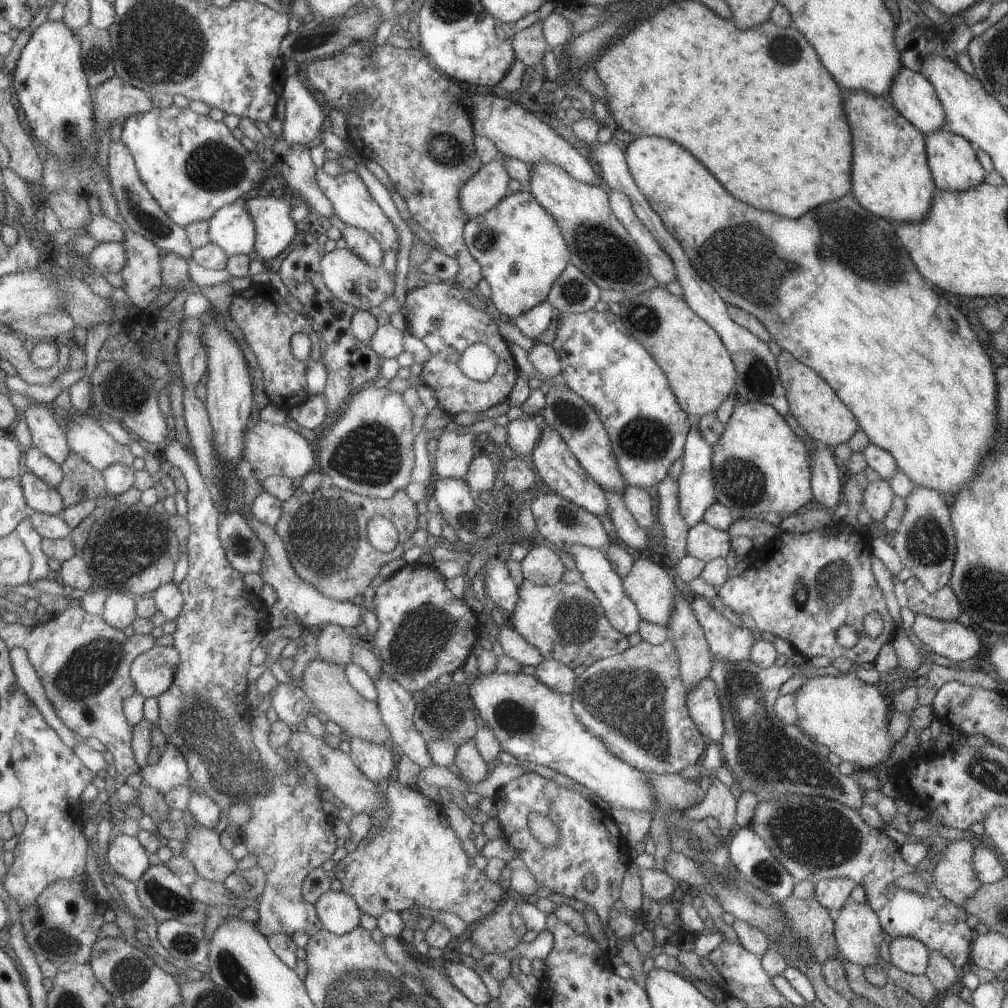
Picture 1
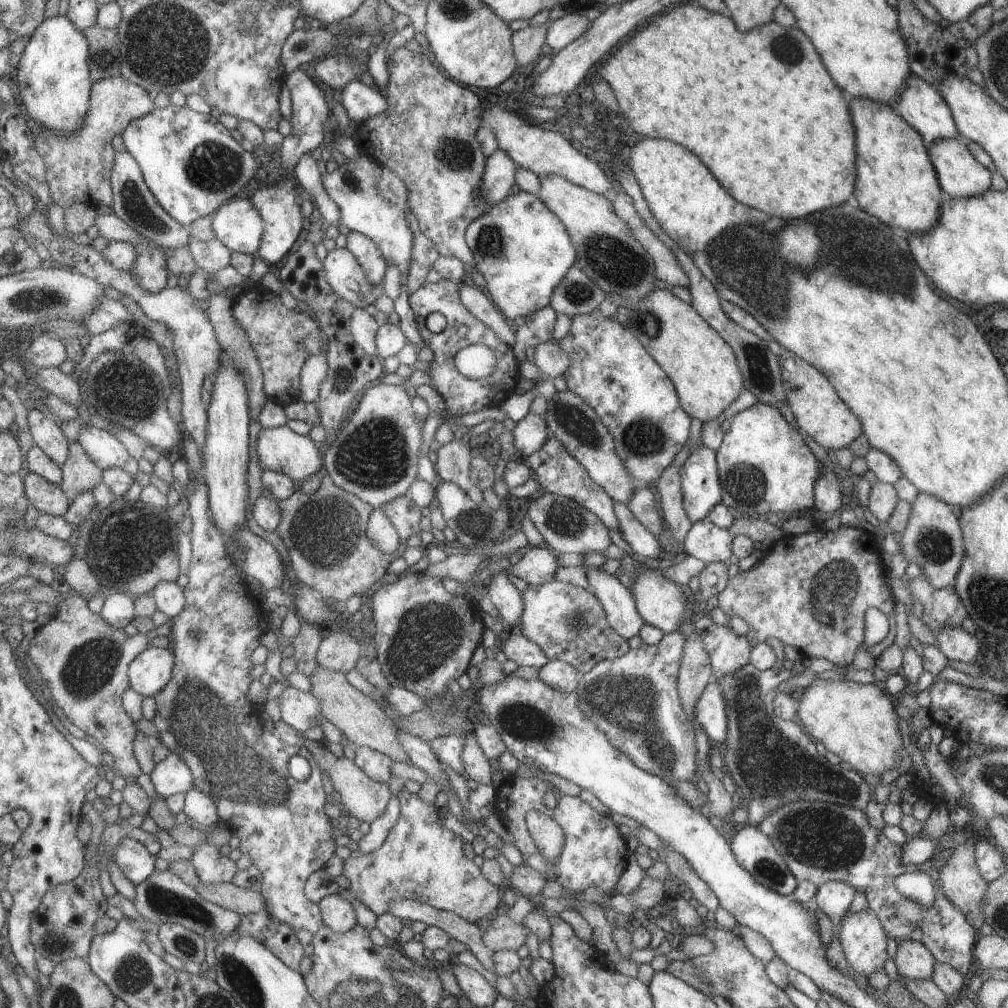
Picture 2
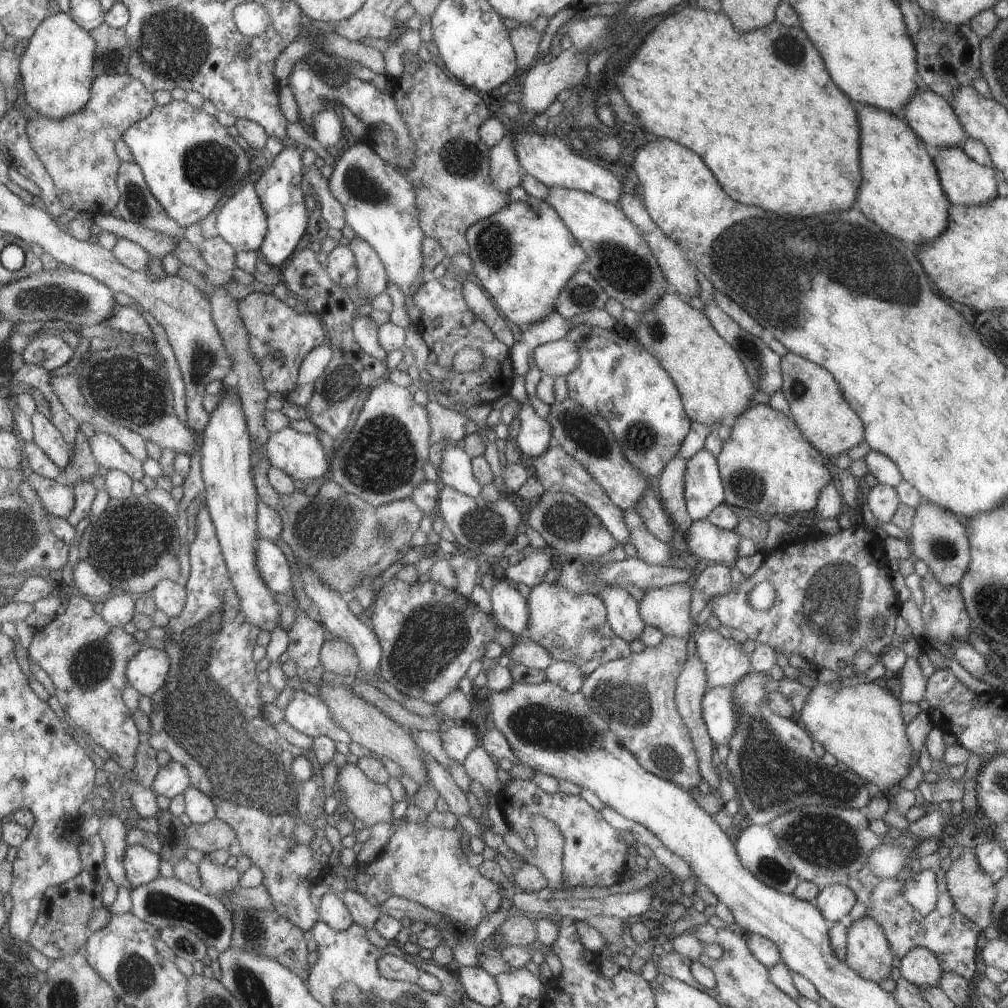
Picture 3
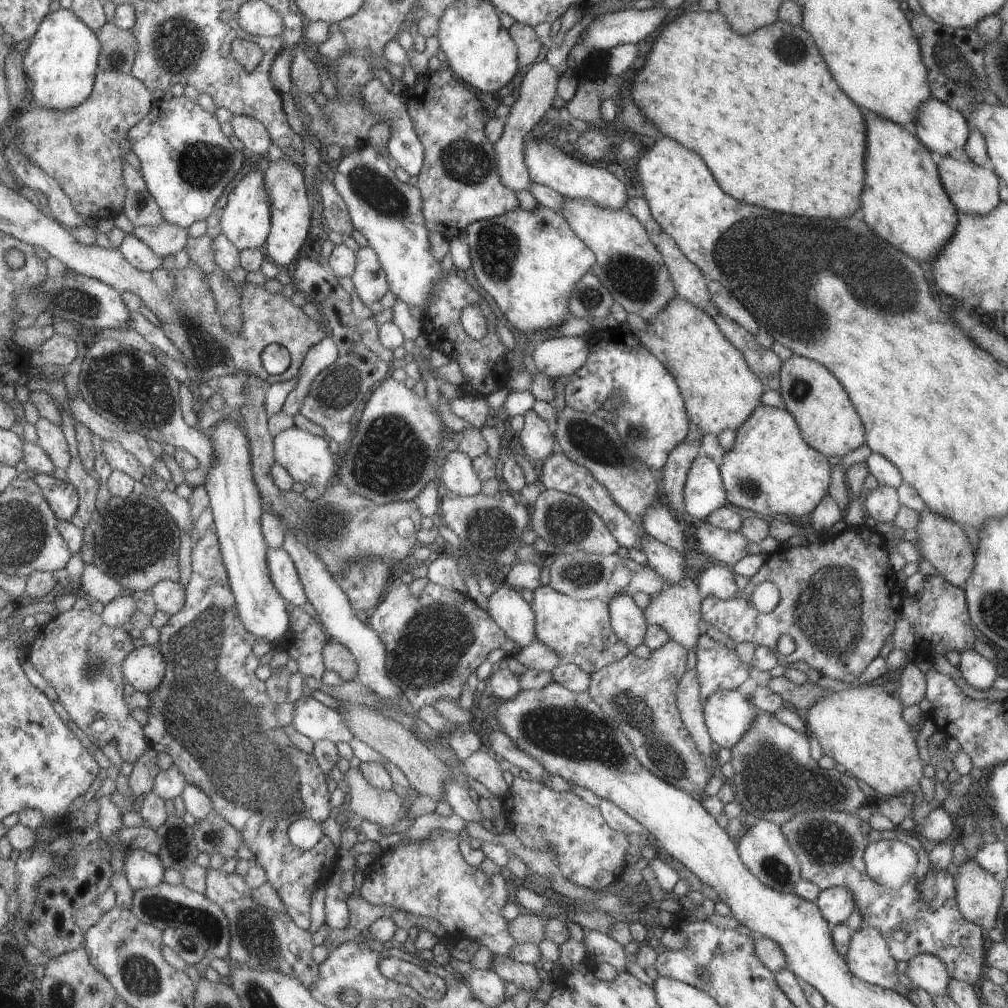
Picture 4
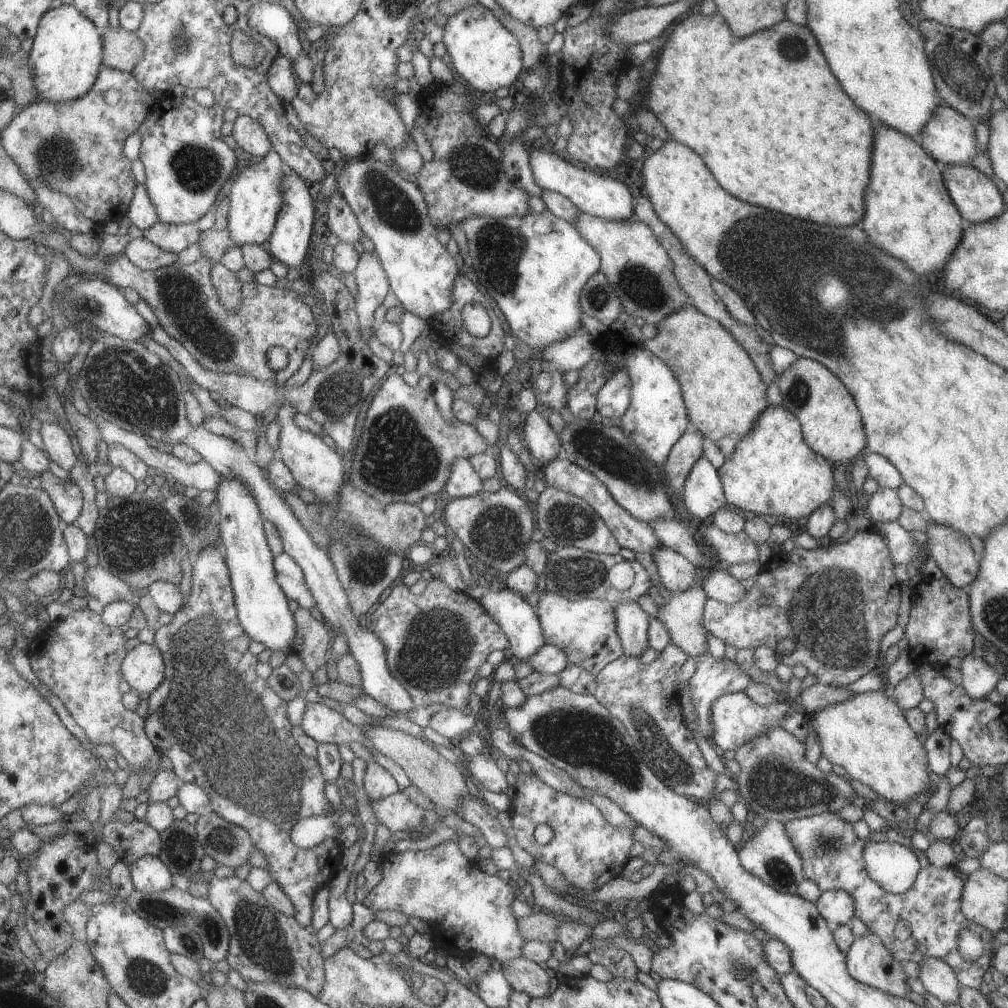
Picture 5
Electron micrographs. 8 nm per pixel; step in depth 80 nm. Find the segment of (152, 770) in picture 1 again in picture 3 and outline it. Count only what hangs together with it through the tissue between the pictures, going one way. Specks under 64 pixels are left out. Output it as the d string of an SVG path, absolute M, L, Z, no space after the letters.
M171 759L164 766L158 767L150 786L155 794L170 799L190 786L189 773L182 764Z

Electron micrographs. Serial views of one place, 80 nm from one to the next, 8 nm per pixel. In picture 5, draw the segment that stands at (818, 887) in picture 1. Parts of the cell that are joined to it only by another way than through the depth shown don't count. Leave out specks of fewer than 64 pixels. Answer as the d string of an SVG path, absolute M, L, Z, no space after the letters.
M841 889L822 891L814 905L831 927L847 925L854 916L854 900Z

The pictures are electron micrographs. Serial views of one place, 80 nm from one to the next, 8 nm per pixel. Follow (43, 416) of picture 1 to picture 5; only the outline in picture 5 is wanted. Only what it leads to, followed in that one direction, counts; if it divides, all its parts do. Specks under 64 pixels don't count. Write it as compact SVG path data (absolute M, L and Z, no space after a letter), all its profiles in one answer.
M40 423L39 436L43 443L43 451L47 458L57 464L63 470L69 470L76 461L70 435L68 435L57 423Z

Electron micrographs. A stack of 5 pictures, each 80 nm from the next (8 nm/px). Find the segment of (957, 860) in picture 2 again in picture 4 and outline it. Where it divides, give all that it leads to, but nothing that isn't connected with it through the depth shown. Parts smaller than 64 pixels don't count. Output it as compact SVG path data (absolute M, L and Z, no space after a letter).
M967 858L952 876L956 903L965 920L974 922L985 932L994 928L1002 899L1002 886L974 858Z

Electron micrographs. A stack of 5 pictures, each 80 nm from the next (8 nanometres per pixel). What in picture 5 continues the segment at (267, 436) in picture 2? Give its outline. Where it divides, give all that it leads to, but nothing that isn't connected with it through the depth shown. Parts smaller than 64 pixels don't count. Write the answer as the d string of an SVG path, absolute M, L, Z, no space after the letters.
M284 402L276 410L276 420L281 425L278 434L277 455L281 462L291 472L293 480L314 494L315 502L318 506L327 503L330 507L336 505L337 489L347 481L347 476L343 472L341 457L335 453L331 447L319 437L319 434L301 430L293 421L293 415L297 413L296 408Z

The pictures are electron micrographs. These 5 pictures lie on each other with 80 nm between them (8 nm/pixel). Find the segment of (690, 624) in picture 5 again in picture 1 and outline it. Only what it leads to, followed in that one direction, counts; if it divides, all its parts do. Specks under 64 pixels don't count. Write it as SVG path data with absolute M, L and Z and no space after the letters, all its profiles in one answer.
M648 555L636 558L622 578L622 587L623 592L633 601L639 616L644 621L664 627L668 625L674 596L677 592L668 566L662 565L657 560L652 560Z

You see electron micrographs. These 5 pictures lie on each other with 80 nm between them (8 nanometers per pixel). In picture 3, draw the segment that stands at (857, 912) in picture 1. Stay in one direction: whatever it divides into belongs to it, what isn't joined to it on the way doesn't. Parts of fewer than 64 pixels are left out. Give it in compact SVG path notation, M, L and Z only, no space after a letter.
M861 915L846 928L846 965L858 976L874 983L887 978L892 950L881 927Z

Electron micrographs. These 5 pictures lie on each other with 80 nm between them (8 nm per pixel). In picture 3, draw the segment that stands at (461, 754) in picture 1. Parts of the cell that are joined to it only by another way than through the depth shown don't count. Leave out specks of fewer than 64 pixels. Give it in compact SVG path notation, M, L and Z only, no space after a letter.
M474 746L469 750L467 756L463 759L462 766L468 778L479 782L485 791L495 795L497 791L501 792L503 785L497 780L497 766L493 764L482 746Z

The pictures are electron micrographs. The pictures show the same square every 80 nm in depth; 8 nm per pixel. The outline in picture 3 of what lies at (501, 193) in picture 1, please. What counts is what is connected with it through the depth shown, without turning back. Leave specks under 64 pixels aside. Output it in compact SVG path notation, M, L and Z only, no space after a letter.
M507 130L507 134L488 152L491 184L502 193L517 186L525 174L512 149L512 134L512 131Z

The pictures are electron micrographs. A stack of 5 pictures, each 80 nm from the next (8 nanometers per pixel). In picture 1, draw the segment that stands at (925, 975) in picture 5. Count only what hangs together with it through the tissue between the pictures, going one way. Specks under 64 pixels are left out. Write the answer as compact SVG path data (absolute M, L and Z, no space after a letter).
M895 937L888 944L889 962L911 975L923 975L927 968L930 952L913 937Z

